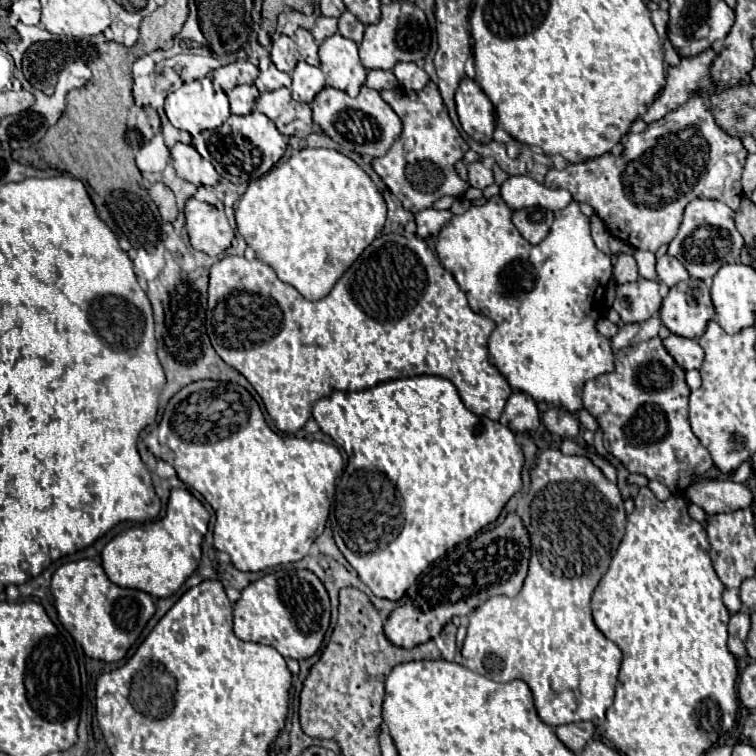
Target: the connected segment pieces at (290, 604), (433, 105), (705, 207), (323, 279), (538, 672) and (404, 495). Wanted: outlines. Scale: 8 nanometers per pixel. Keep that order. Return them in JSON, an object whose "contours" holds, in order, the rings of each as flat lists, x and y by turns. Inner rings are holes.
{"contours":[[[281,568,249,584,233,610,233,630,241,640,277,648,285,658,311,658,329,628,331,604,323,582,309,570]],[[429,82,421,92,407,92,403,88,383,90,381,98,403,120,403,132,393,142,389,152,373,160,373,170,391,190,391,194,399,198,403,208,413,214,431,208,433,202,443,196,459,198,469,184,459,178,455,162,463,160,463,154,469,150,469,146,453,126,437,86]],[[695,198,693,202,687,204,679,232,669,242,667,254,677,258,693,278,699,280,713,278,723,264,737,262,739,252,743,248,743,236,737,232,733,218,735,212,727,204,709,198],[727,250,729,250,729,260,727,260]],[[303,148,249,184,235,210,236,233,240,242,237,254,225,256,245,256,249,246,255,252,253,260,269,264,283,282,291,284,307,300,321,300,383,230,385,218,385,200,363,168,337,150]],[[549,448,539,454,537,466,531,470,531,488,519,514,531,534,529,574,517,596,493,596,469,614,461,664,495,682,509,682,515,678,527,682,539,718,549,726,601,720,605,710,613,704,623,654,595,626,589,600,625,534,621,492,591,460,583,456,565,456,561,450]],[[413,376,413,378,399,378,399,380,387,380,381,382,373,388,367,390,359,390,359,392,333,392,327,398,321,398,315,402,313,406,313,418,317,420,319,428,331,436,349,456,347,468,341,476,341,482,337,486,337,502,335,502,335,518,339,524,339,536,343,538,345,546,357,556,357,558,347,558,347,562,357,570,359,578,369,586,369,590,379,596,379,598,387,598,387,600,399,600,417,580,417,576,433,562,447,554,447,551,455,544,467,541,476,536,481,528,493,524,497,520,497,516,501,514,503,506,507,504,507,500,519,492,522,487,521,472,523,468,523,452,521,446,515,442,515,434,499,424,493,422,489,418,481,418,477,420,477,416,465,408,465,404,459,398,459,392,455,388,453,382,449,382,447,378,441,376]]]}

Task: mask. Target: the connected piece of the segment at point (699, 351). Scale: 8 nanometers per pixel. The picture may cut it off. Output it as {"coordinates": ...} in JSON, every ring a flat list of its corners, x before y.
{"coordinates":[[671,334,669,338,663,340,663,346,667,352,673,356,673,360,683,368,683,370,693,370,699,368,703,362,703,348,689,338]]}

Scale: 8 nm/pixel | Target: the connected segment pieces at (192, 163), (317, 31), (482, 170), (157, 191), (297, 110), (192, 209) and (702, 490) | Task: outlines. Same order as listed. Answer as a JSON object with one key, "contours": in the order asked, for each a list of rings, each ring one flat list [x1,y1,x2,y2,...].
{"contours":[[[175,144,171,148,173,168,179,178,195,184,195,186,215,186,219,182,219,174,215,172,213,164,189,146,189,144]],[[319,16,313,30,311,30,317,44,321,44,325,38,333,36,335,32,337,32,337,18,325,18,325,16]],[[481,162,469,164,467,170,469,170,469,184,471,184,473,188,483,190,483,188,487,188,489,184,493,184,493,172,491,172,489,168,485,168]],[[153,184,153,186,149,188,149,194,151,194,153,202,157,204,157,208,159,208,159,212,161,212,161,218,163,218,165,222,175,222,179,210,177,210,177,206,175,206,175,196,173,196,173,192,171,192,167,186,163,186,163,184]],[[287,88,261,94,257,100,257,110,269,116,285,136,305,138,313,130,311,108,307,104,295,102]],[[191,198,185,204,183,212,185,212,191,246,195,250,205,252,209,256,219,256,231,246,235,232,229,226,223,210]],[[699,480,691,484,685,494,707,514,733,512,737,508,747,508,753,502,753,494,745,488,745,484,731,480]]]}

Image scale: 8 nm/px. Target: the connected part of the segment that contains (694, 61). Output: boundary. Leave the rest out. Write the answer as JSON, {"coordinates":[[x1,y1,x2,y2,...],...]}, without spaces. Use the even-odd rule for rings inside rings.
{"coordinates":[[707,50,695,58,681,58,681,64,677,68,665,68,667,84,657,94,655,102,647,108,643,120,655,122,661,120,667,112,675,110,679,104,683,104,693,92,699,88,711,88,709,82,709,64,715,58,713,50]]}

